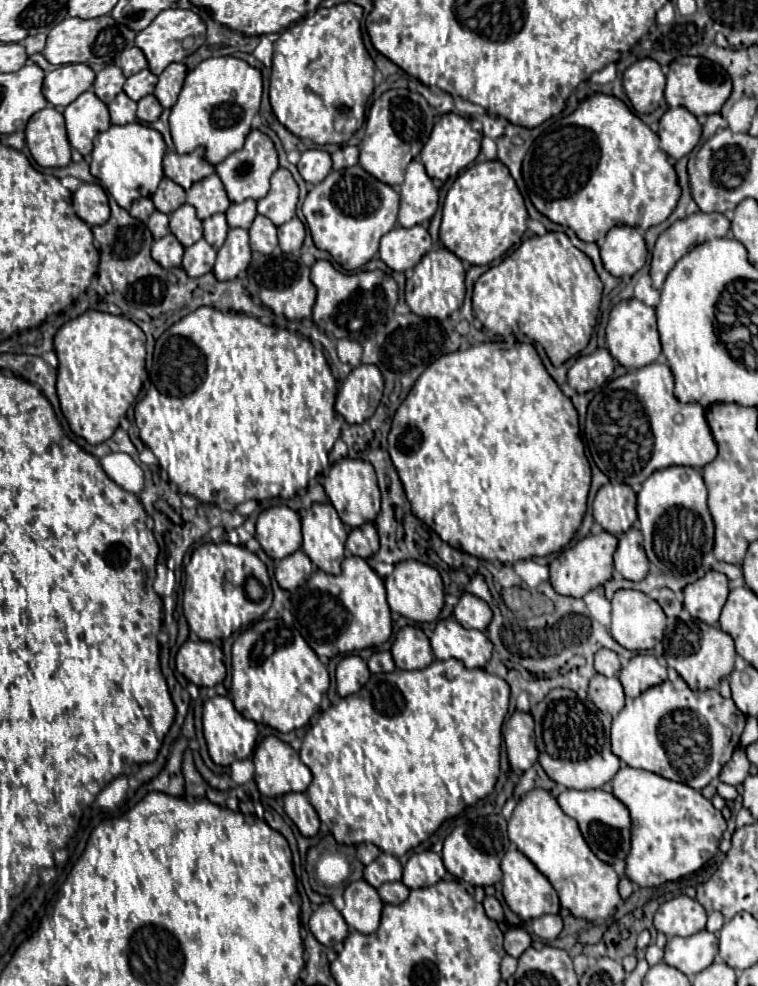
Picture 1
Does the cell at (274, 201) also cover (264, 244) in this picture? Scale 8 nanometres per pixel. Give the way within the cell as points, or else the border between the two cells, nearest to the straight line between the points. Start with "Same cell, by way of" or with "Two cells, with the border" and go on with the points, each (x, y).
Two cells, with the border (258, 215), (266, 216), (277, 227)

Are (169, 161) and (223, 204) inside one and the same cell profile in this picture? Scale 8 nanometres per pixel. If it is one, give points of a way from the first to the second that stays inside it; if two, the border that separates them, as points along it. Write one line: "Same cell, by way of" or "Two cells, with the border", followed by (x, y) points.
Two cells, with the border (186, 191), (189, 191), (195, 182), (200, 182), (203, 178), (208, 178), (215, 172)

